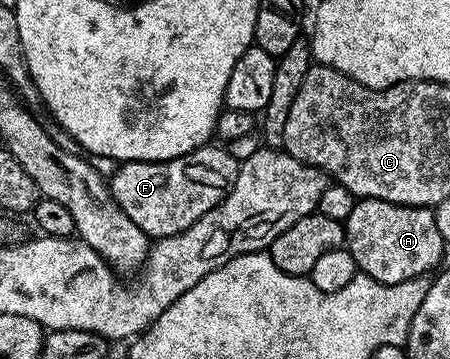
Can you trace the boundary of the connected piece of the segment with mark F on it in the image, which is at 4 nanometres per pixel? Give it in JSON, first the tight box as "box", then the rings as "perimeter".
{"box":[108,143,240,238],"perimeter":[[[207,143],[201,149],[171,161],[123,161],[108,179],[112,199],[116,199],[120,211],[124,211],[124,215],[128,215],[128,219],[132,219],[132,223],[136,223],[136,227],[140,227],[140,231],[150,238],[175,237],[180,231],[192,227],[200,215],[208,215],[208,211],[212,211],[212,207],[216,207],[225,199],[228,191],[232,191],[240,161],[226,149],[229,148]]]}

